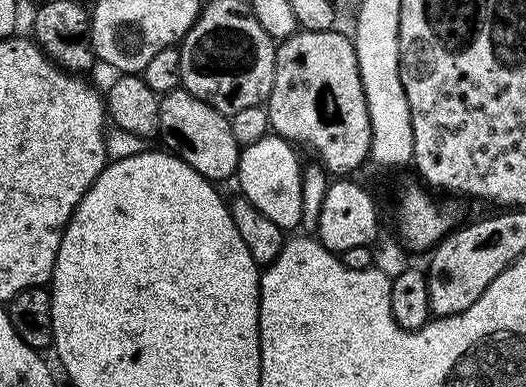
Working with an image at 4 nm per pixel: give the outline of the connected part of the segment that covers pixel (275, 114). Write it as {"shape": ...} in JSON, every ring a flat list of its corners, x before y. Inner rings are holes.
{"shape":[[335,28,326,31,300,29,281,40,276,46,274,87,266,102,271,132,287,141,305,145,316,152,315,160,329,174,352,175,363,161,369,160,371,151,370,113,362,79,359,78,358,59,351,36,343,37]]}

